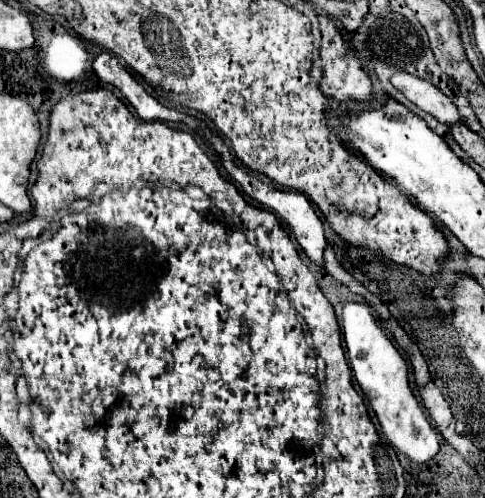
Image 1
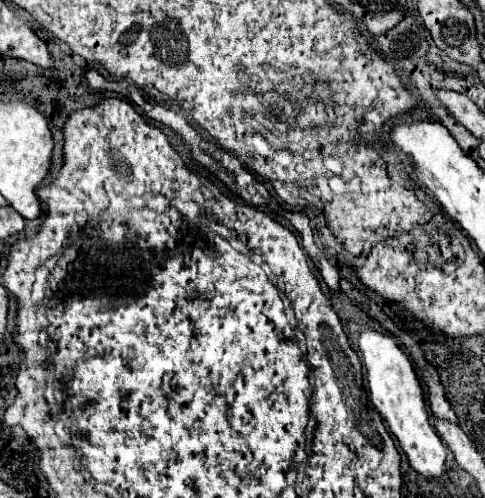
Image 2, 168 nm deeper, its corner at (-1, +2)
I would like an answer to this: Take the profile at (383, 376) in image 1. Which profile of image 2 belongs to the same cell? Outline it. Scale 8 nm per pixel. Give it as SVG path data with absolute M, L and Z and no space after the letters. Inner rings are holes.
M371 327L361 329L359 351L363 353L363 365L367 369L367 383L371 393L369 397L379 415L389 425L391 433L397 437L403 453L409 459L409 465L425 477L441 475L445 471L445 445L437 435L433 423L429 421L423 401L423 389L409 357L401 351L401 347L395 343L391 335L385 335Z

